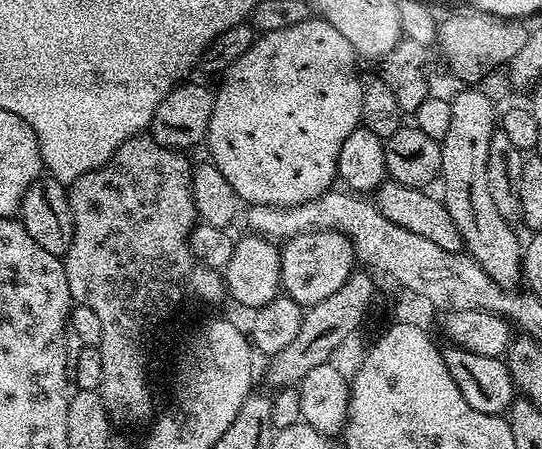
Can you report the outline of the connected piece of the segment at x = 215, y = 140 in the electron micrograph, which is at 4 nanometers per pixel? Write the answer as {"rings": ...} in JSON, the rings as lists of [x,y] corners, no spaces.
{"rings":[[[311,17],[300,21],[298,25],[288,25],[286,29],[276,29],[259,34],[253,45],[233,63],[221,76],[222,84],[214,91],[214,108],[212,109],[212,121],[208,121],[204,147],[210,150],[209,162],[215,163],[224,173],[228,185],[236,189],[239,200],[243,204],[253,205],[255,203],[268,204],[274,207],[295,207],[300,203],[307,203],[313,199],[319,199],[321,195],[335,186],[338,179],[338,158],[340,157],[340,145],[360,126],[362,121],[362,84],[358,79],[358,71],[354,68],[356,56],[352,45],[344,41],[344,37],[338,30],[332,29],[325,19]]]}

